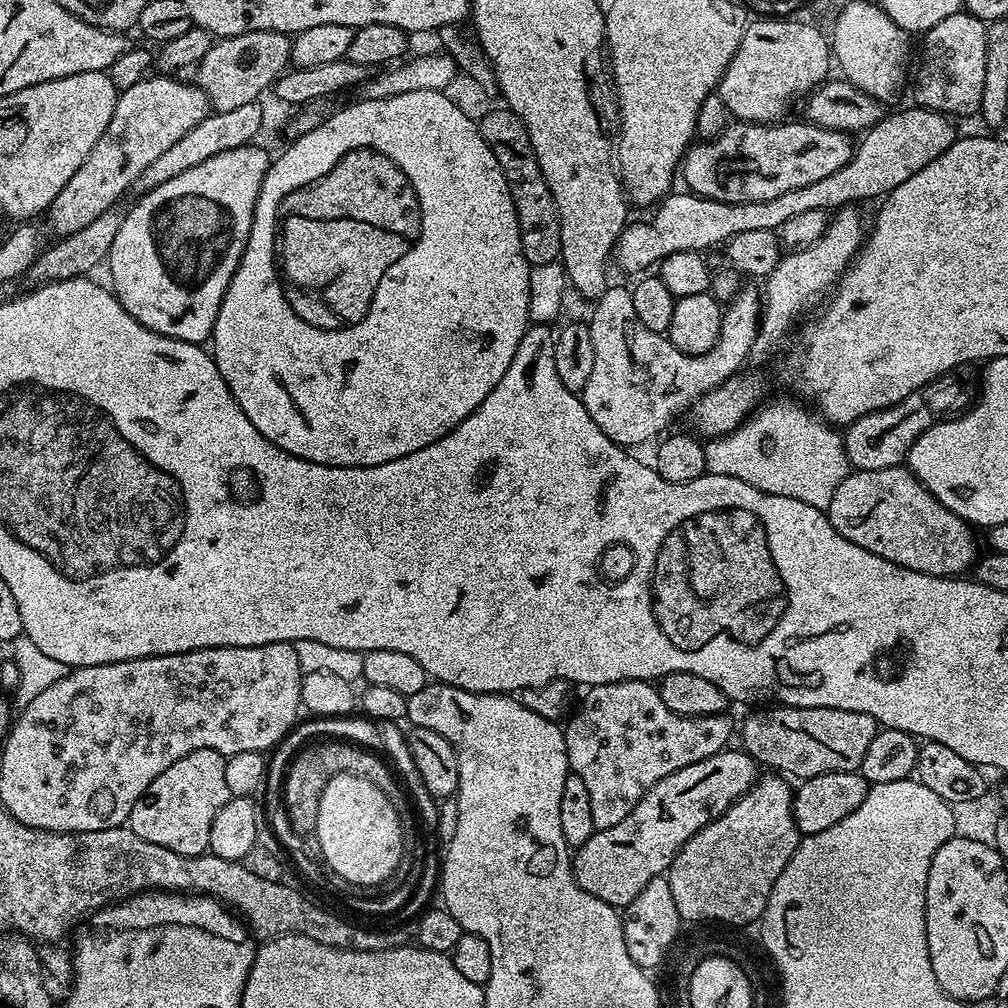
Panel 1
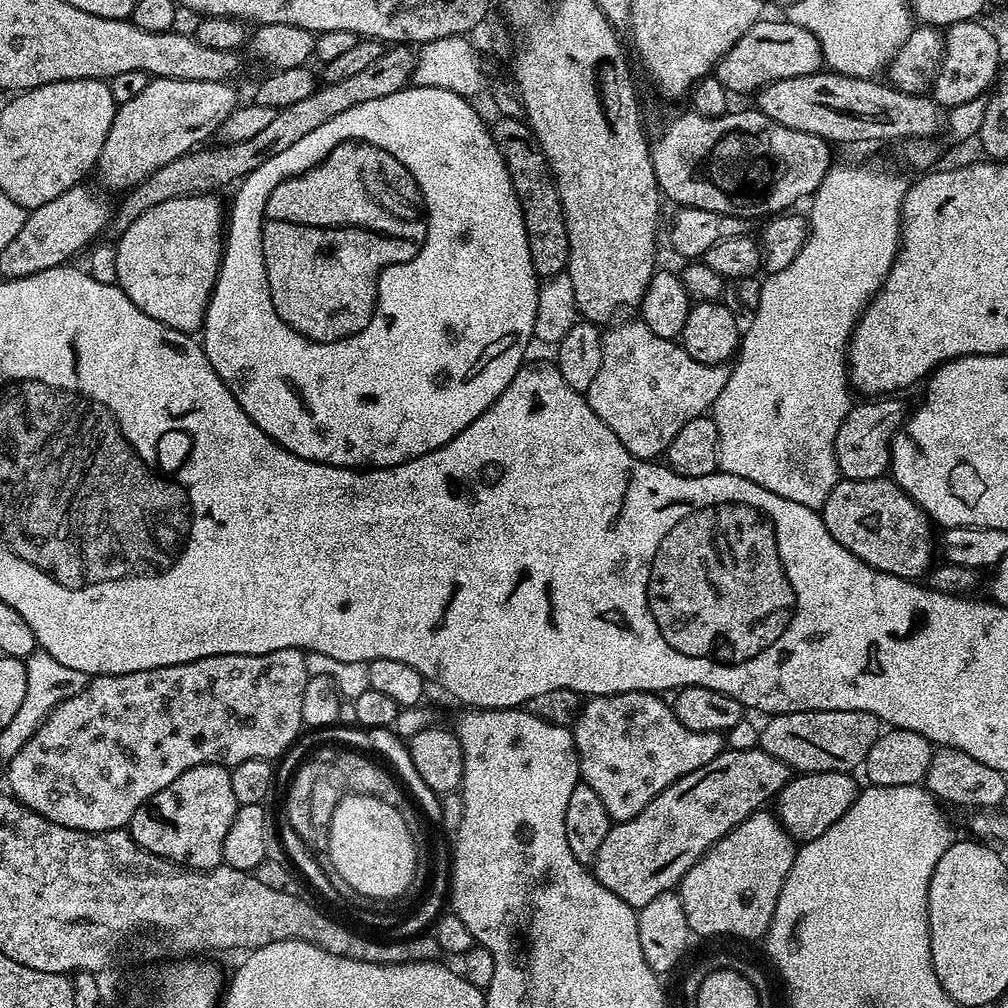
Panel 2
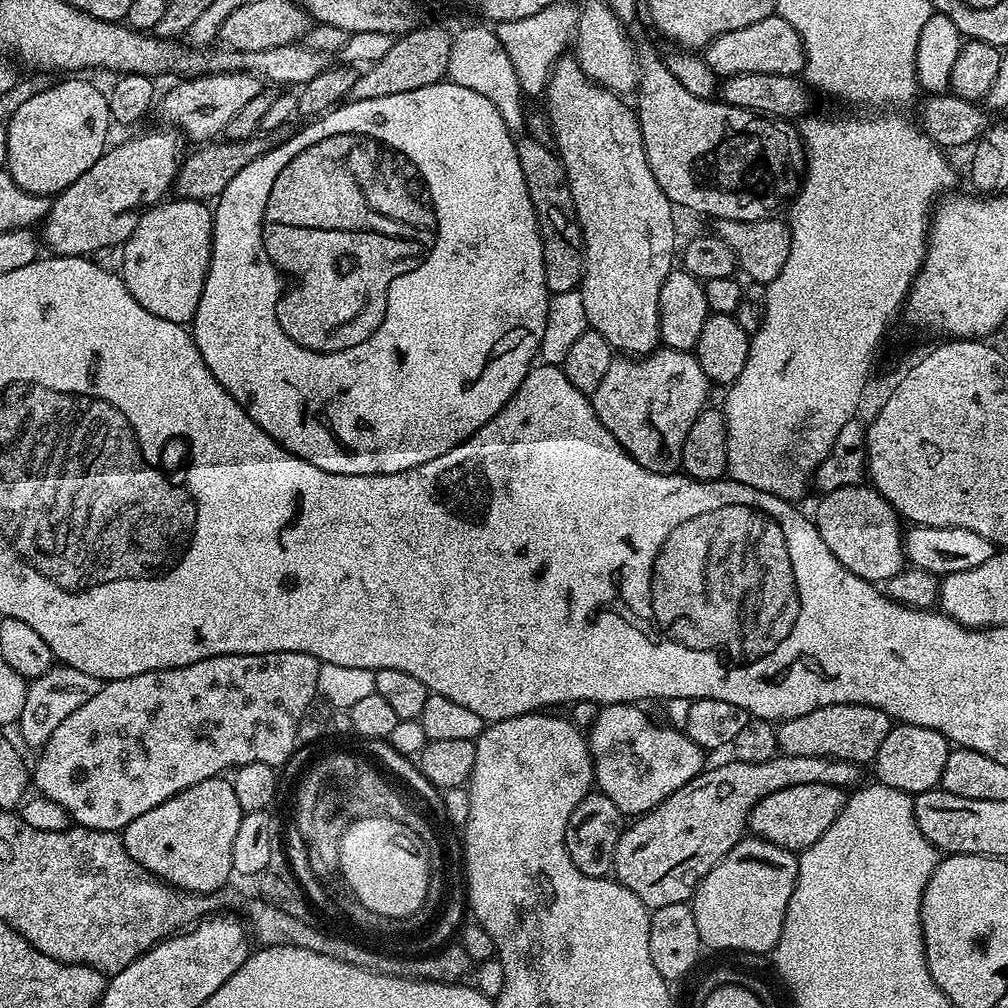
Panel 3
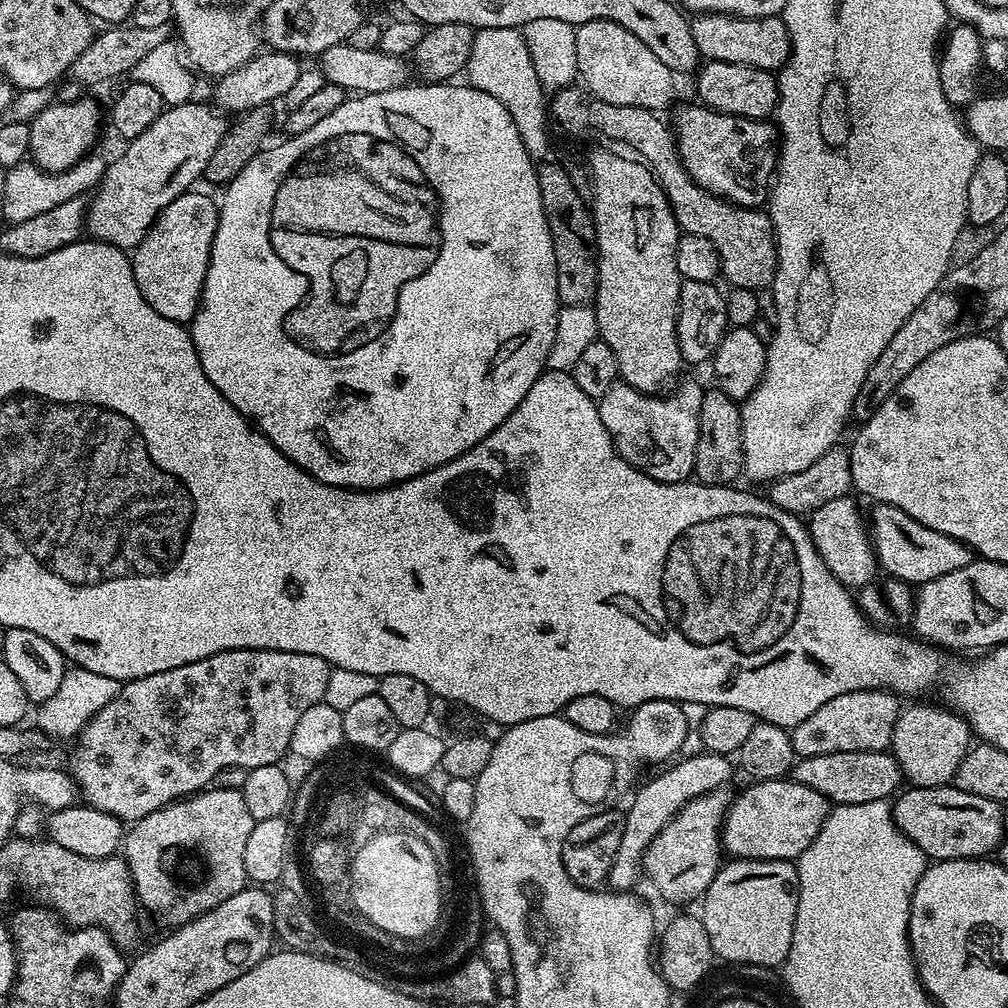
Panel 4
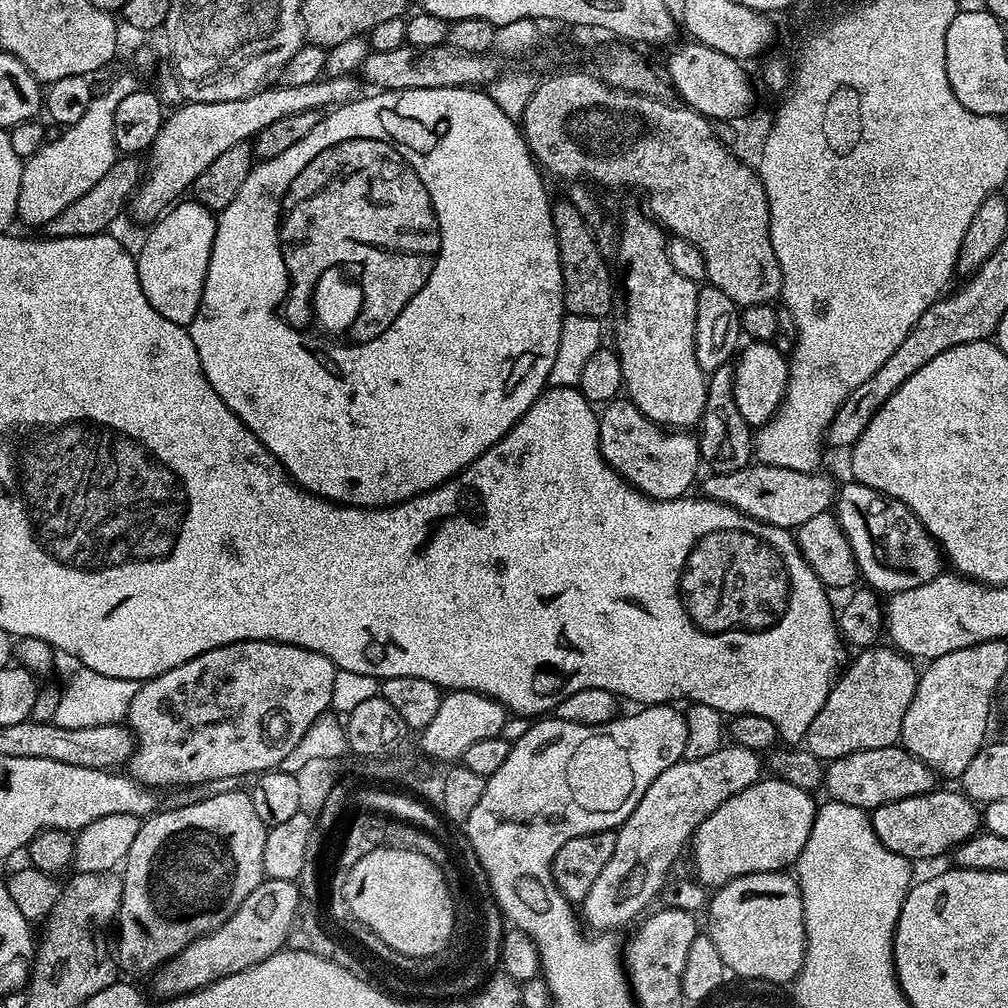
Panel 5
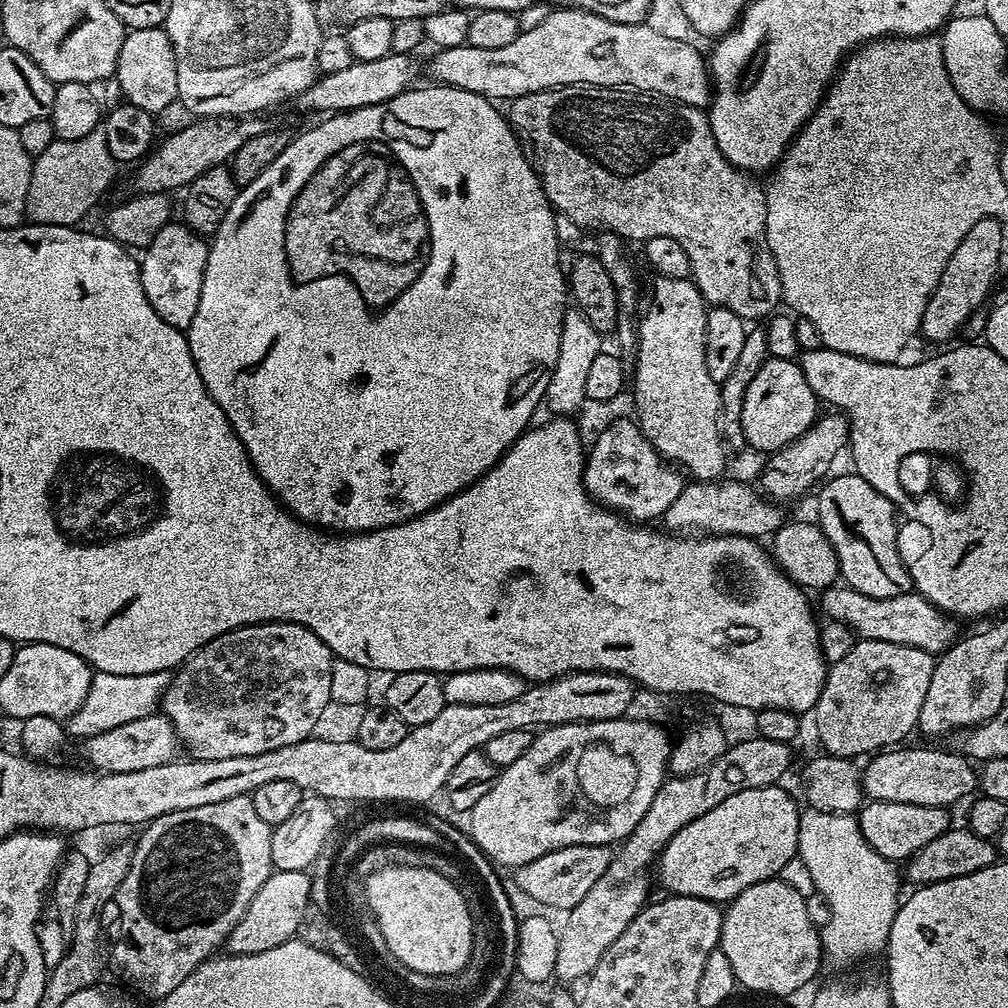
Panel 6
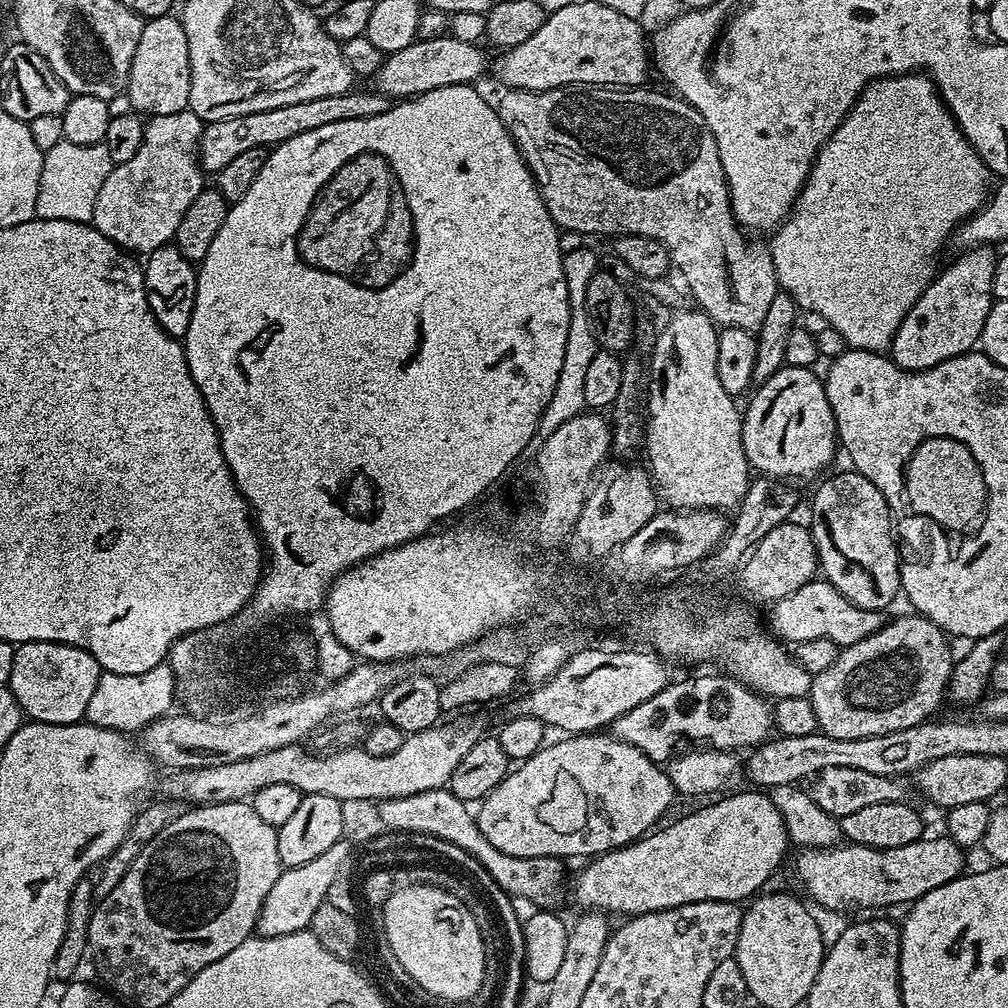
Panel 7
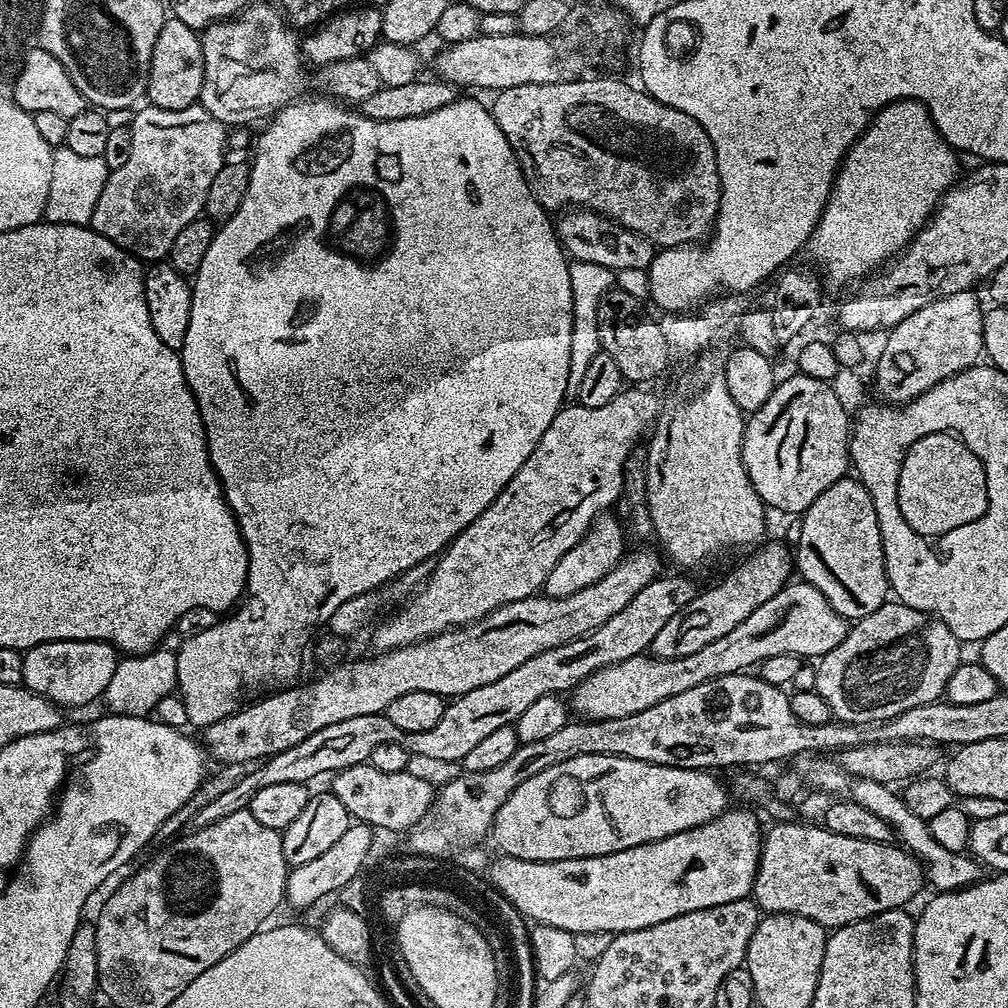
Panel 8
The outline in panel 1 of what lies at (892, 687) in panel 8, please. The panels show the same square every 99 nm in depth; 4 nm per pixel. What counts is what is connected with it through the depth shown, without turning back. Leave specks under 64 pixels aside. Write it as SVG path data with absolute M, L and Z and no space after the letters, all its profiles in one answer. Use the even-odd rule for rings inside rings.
M771 707L750 713L744 725L741 728L739 725L738 740L740 736L743 751L750 753L757 765L769 764L772 767L769 769L796 776L797 781L809 780L818 774L857 771L878 730L870 714L858 714L854 710Z

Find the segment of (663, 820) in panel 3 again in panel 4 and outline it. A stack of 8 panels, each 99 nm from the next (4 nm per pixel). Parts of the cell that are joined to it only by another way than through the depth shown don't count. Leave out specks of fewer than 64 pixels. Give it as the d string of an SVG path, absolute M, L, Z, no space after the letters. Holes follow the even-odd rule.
M850 750L838 754L801 756L792 765L790 776L802 786L818 790L818 794L822 794L833 805L888 800L897 795L902 784L898 762L888 750ZM727 787L694 798L650 842L642 857L642 872L672 904L699 901L722 867L722 833L724 819L734 799Z

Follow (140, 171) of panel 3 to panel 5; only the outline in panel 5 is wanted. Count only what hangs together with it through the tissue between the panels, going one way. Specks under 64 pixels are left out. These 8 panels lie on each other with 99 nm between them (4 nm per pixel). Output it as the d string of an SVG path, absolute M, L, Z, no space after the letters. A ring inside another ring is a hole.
M350 75L321 78L306 82L306 86L290 86L282 82L278 88L261 87L230 102L181 103L177 112L167 113L163 126L158 130L158 138L154 138L147 153L146 171L130 201L130 216L132 212L138 223L151 225L191 189L198 174L202 174L218 154L226 154L226 150L235 144L251 141L256 133L270 126L270 122L278 122L278 118L349 103L355 97L352 95L356 92L356 80L355 75Z

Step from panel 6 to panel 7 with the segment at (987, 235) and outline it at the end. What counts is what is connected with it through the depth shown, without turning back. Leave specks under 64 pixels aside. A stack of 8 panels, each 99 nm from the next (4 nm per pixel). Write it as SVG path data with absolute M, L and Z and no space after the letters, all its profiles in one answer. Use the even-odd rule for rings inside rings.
M981 246L961 251L961 256L953 264L941 267L933 281L921 296L914 302L912 309L902 318L902 326L892 339L890 359L900 368L908 372L921 372L927 368L938 366L950 358L960 356L963 352L973 351L980 344L980 335L986 325L987 315L993 306L992 283L994 282L994 266L998 256L991 247Z

